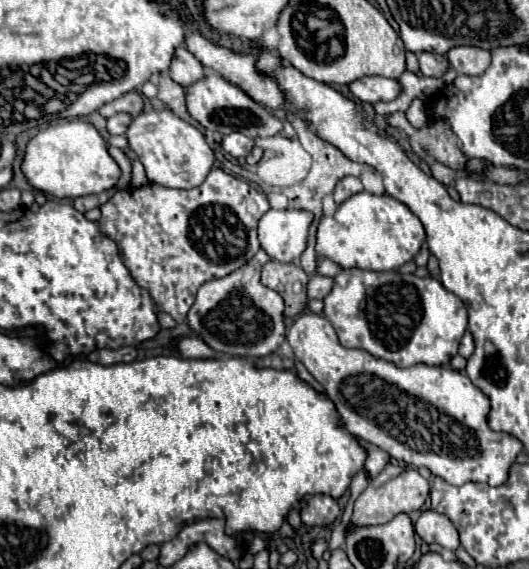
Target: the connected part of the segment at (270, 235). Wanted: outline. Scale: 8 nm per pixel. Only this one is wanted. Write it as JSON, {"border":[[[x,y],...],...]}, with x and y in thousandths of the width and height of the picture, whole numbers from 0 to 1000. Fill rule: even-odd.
{"border":[[[510,367],[488,392],[488,420],[495,438],[533,462],[563,455],[582,431],[582,402],[594,388],[586,371]]]}

